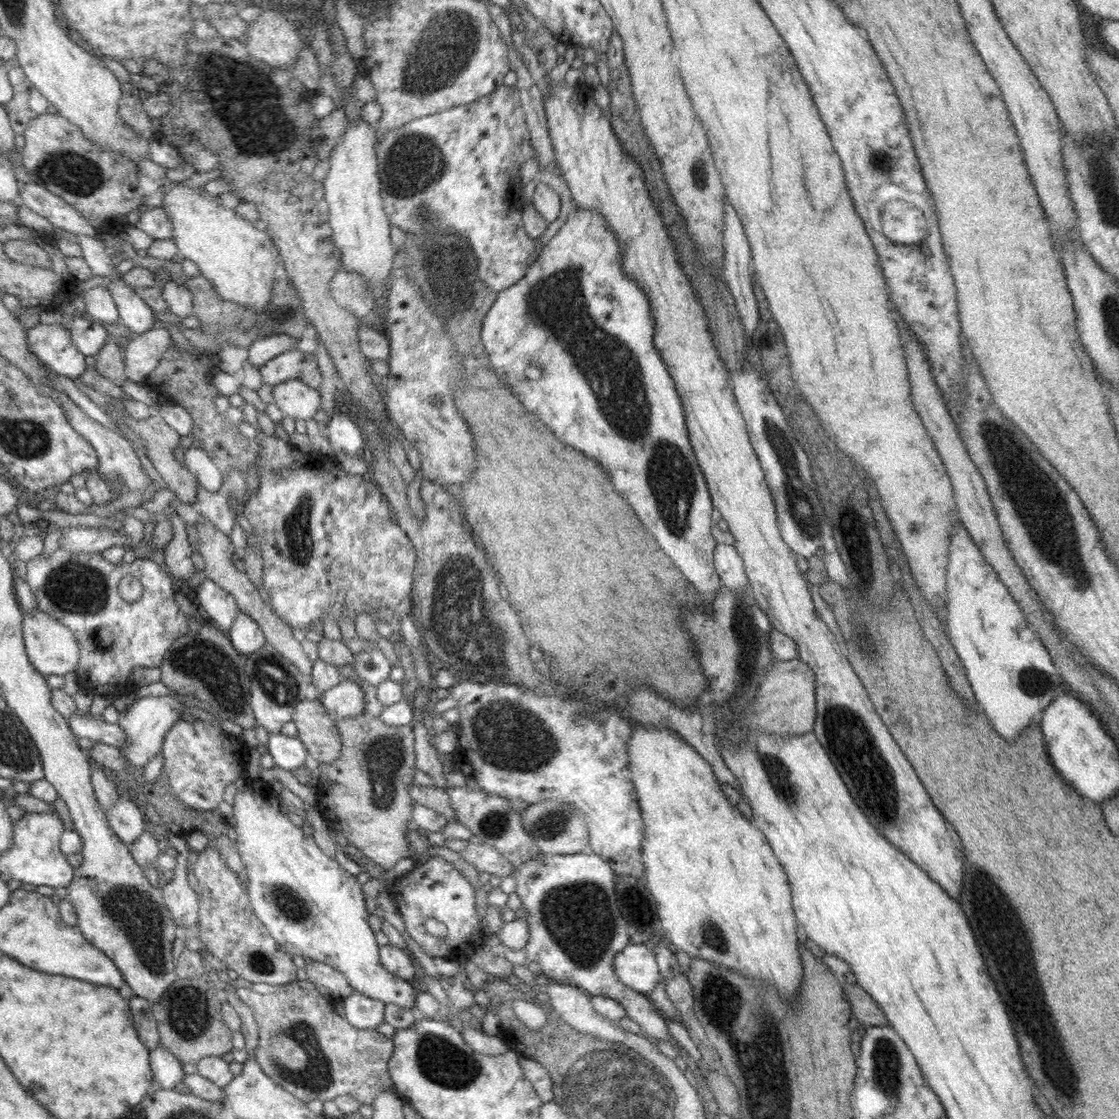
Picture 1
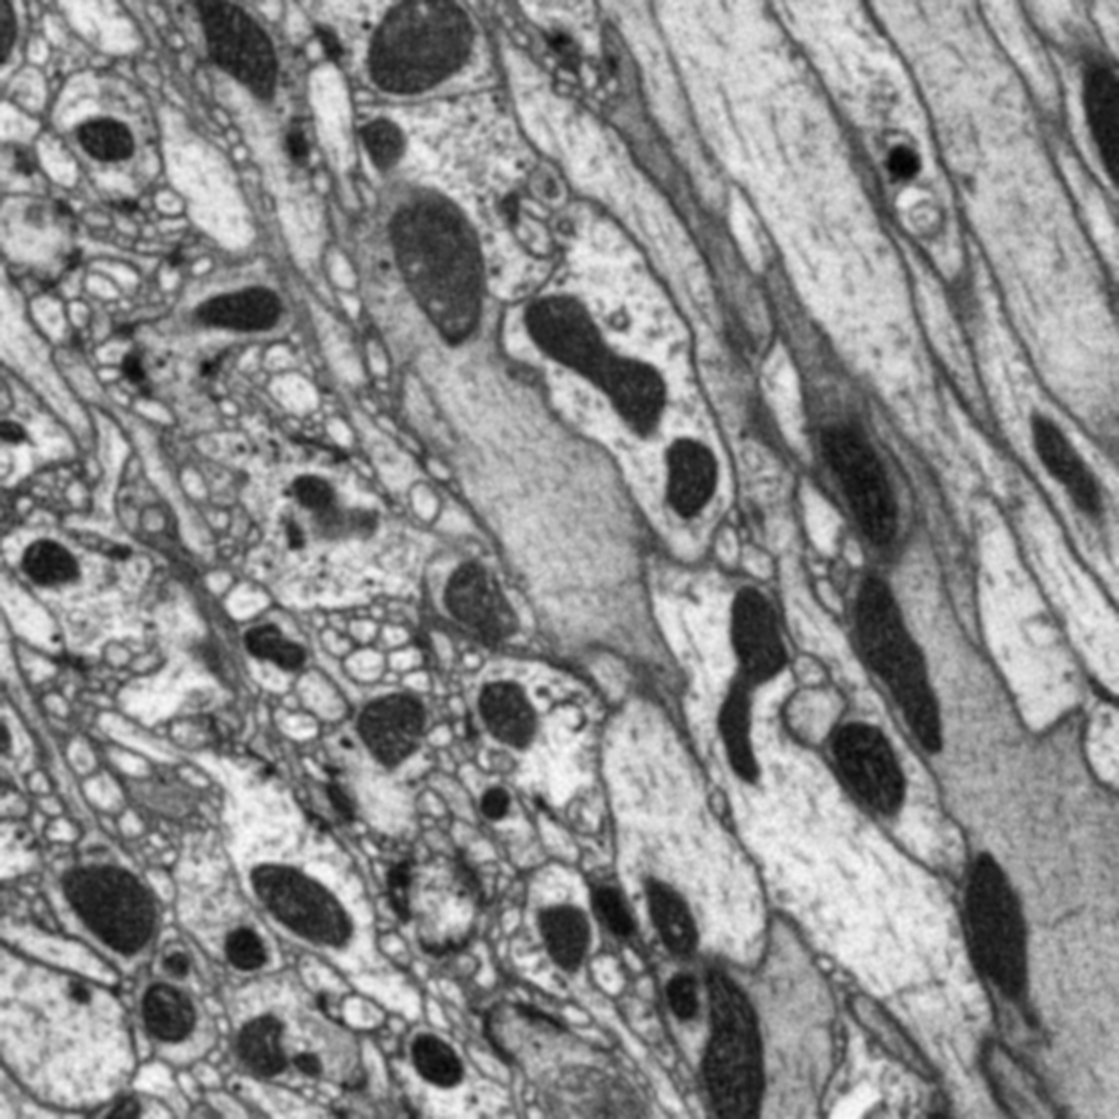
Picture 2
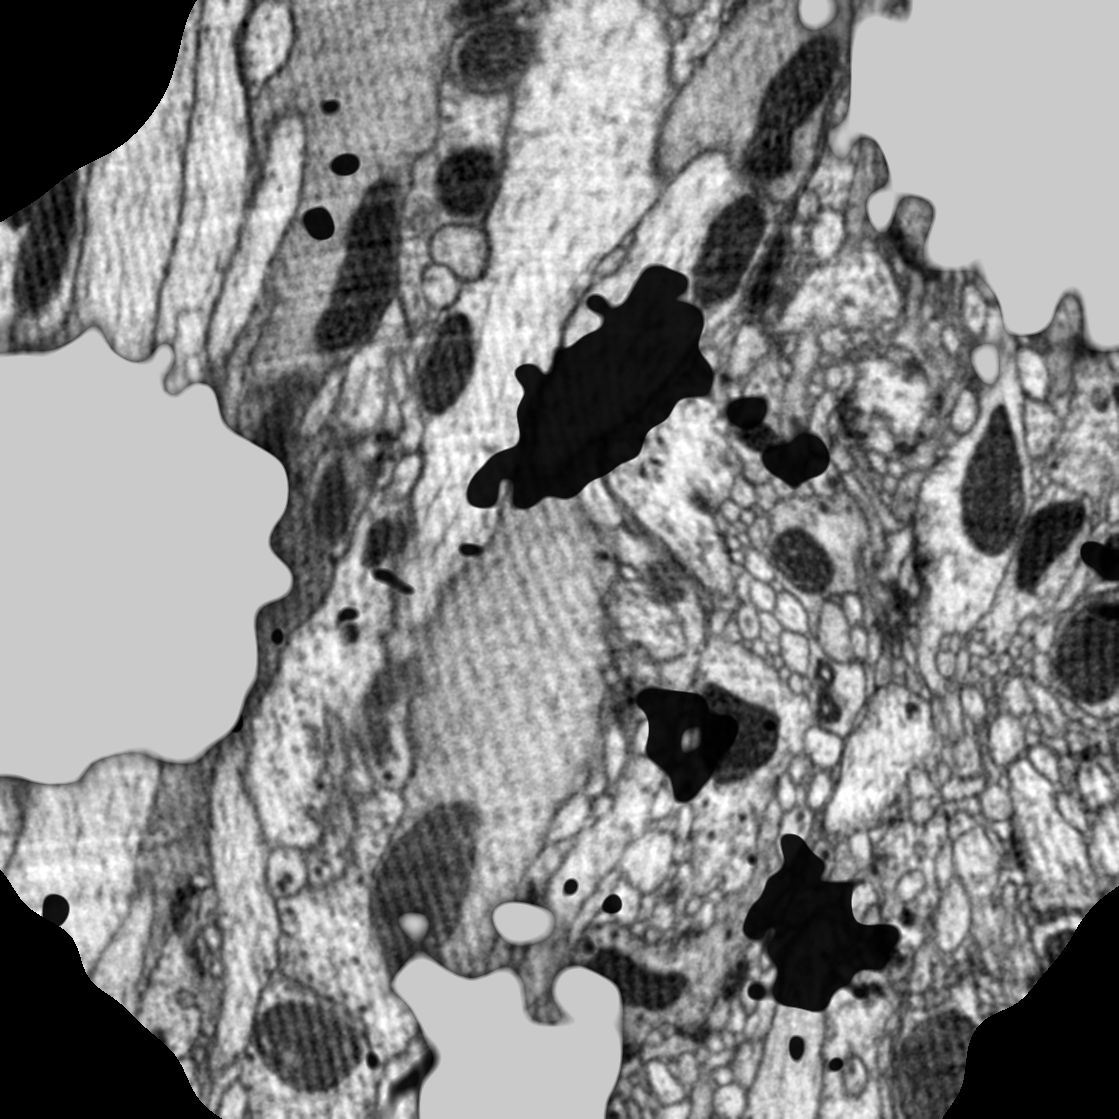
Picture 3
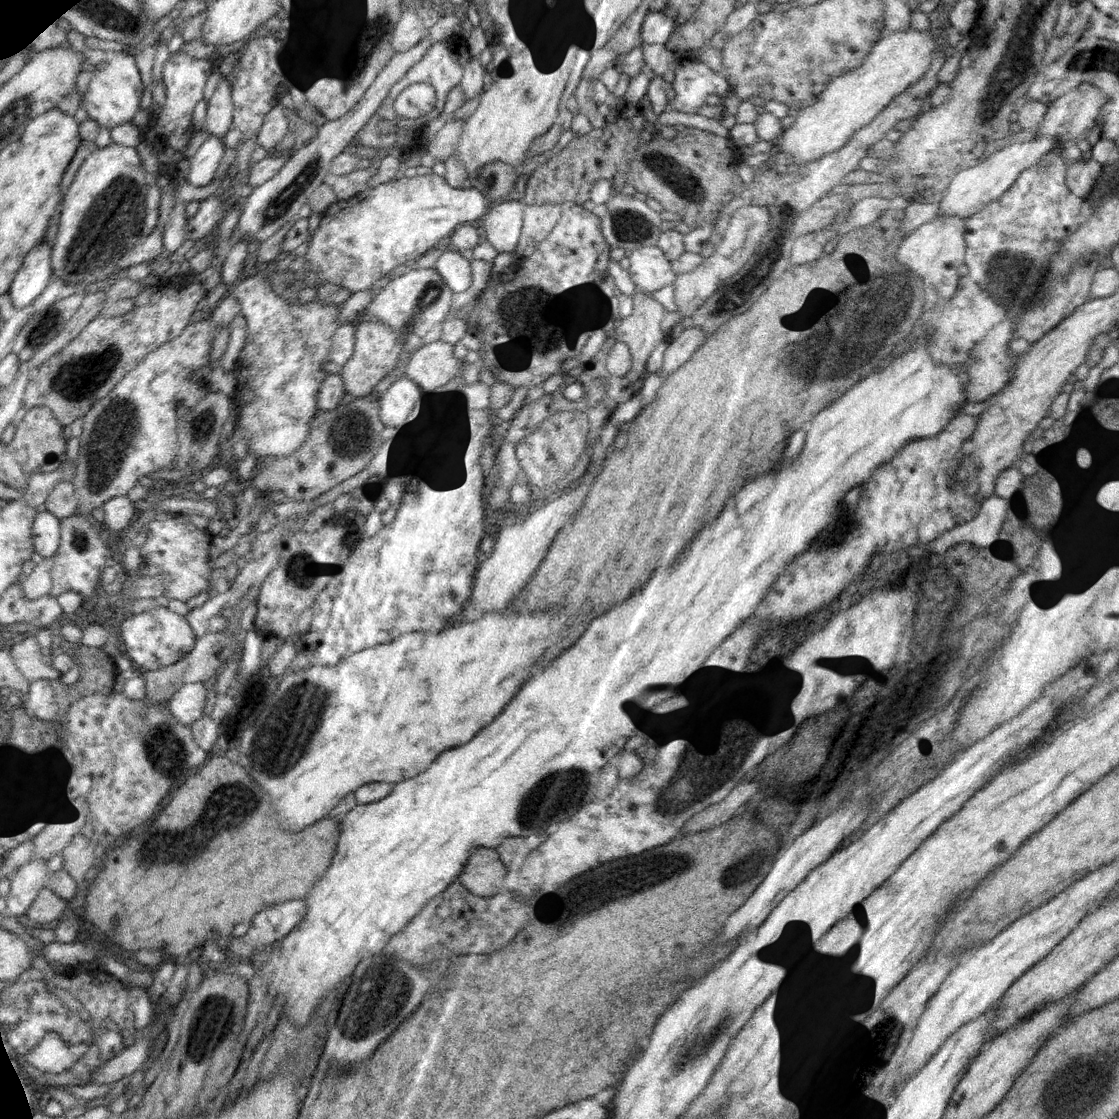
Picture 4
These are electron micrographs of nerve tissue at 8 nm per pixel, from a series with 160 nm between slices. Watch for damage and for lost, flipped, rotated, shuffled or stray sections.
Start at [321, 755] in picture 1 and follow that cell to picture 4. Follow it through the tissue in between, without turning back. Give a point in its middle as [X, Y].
[377, 348]

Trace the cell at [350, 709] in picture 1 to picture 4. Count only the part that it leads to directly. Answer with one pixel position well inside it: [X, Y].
[402, 395]

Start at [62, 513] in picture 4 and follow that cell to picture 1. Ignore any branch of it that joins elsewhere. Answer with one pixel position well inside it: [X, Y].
[326, 980]

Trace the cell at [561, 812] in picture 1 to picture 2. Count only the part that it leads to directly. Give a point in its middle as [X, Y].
[558, 840]

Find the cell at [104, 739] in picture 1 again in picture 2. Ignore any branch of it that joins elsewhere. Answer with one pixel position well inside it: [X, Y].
[304, 884]

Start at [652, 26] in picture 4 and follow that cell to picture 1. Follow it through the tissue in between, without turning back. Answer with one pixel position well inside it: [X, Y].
[51, 344]

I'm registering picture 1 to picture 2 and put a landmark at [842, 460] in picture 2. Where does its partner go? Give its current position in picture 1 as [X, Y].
[808, 452]

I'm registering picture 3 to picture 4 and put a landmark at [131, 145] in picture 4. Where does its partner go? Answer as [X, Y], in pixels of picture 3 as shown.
[1116, 724]

